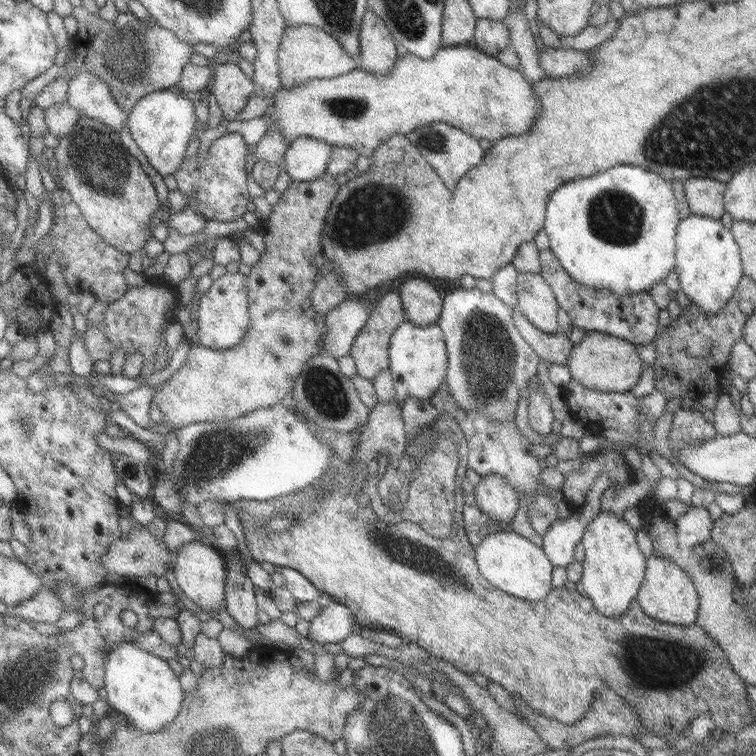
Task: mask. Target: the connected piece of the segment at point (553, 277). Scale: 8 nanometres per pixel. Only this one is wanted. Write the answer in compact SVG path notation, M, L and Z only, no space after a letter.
M549 249L538 251L540 262L540 275L550 286L554 299L561 310L564 310L571 320L573 328L584 332L595 332L608 335L629 342L631 345L649 346L661 328L658 325L659 309L648 291L641 293L614 295L607 289L597 290L593 287L585 287L575 282L561 268L555 255Z

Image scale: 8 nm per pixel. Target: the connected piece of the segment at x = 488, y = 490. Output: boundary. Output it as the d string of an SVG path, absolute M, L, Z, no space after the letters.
M486 474L474 487L474 502L477 509L495 523L509 523L519 506L517 491L495 474Z

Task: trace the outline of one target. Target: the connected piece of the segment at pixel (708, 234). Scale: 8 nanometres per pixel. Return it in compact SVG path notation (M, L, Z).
M689 214L678 222L674 243L672 270L677 274L679 288L689 303L693 303L704 314L716 314L732 298L743 275L737 243L730 229L723 227L720 220Z

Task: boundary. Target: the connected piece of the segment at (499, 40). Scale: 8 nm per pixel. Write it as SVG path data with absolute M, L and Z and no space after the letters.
M476 19L469 44L487 56L495 57L508 46L509 33L502 21Z

